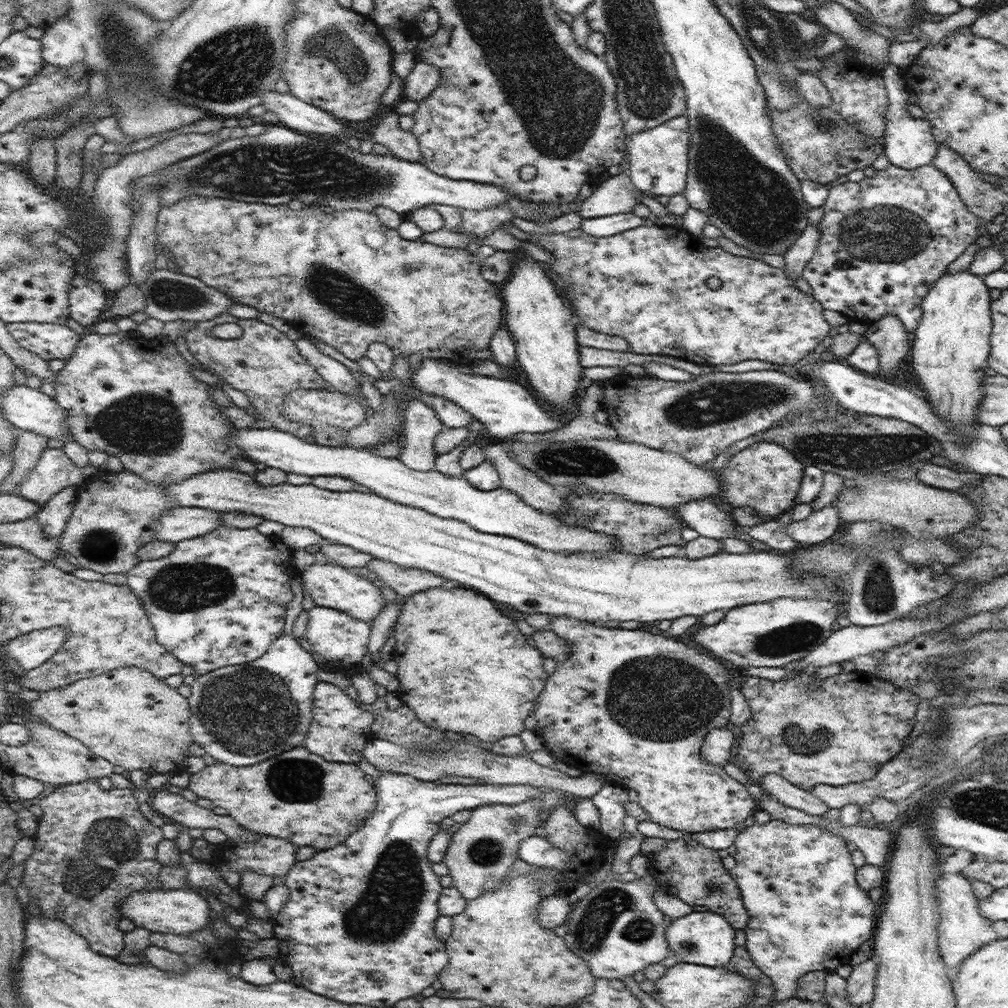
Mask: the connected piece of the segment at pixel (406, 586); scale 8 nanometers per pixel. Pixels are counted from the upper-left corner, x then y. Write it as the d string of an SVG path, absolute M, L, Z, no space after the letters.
M373 558L367 564L369 572L375 576L375 580L383 586L389 586L397 592L397 596L413 596L421 590L429 588L447 588L447 580L435 572L427 572L421 568L403 568L399 564L393 564L389 560L377 560Z

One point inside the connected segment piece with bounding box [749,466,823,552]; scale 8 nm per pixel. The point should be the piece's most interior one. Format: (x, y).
(772, 532)

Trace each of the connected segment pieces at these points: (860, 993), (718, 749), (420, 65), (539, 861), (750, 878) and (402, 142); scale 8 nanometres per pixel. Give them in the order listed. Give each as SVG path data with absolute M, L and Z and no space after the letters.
M869 958L869 960L853 966L851 976L845 978L845 982L847 982L845 1000L855 1006L873 1002L875 978L877 978L877 960L875 958Z
M713 728L703 744L701 744L701 756L713 766L725 766L727 760L733 758L733 746L737 742L737 736L729 732L727 728Z
M417 60L417 64L413 66L413 70L409 72L409 76L403 80L403 96L407 100L413 100L413 102L421 102L423 98L427 98L439 84L441 80L441 74L439 74L439 68L431 66L429 62L425 60Z
M533 834L527 840L519 842L519 860L525 860L527 864L531 864L535 868L559 870L567 864L569 856L563 850L553 848L547 838Z
M771 820L767 824L747 822L735 836L735 868L729 872L741 892L741 902L749 914L745 932L745 950L753 964L769 976L775 986L775 1000L779 1004L797 992L803 974L823 970L835 972L837 966L849 964L853 950L873 938L877 922L877 904L869 900L867 892L857 884L857 866L847 852L847 842L815 824L785 824Z
M395 112L383 116L381 122L373 126L371 140L377 144L383 144L389 150L389 154L395 158L421 162L421 150L419 150L417 138L411 134L411 130L405 132L399 128L399 116Z

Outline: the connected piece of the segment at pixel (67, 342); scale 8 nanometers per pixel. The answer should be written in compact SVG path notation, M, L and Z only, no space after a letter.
M19 322L19 324L9 324L9 330L21 346L39 354L45 360L59 358L69 362L75 356L79 342L83 340L83 336L79 336L75 330L61 324Z

